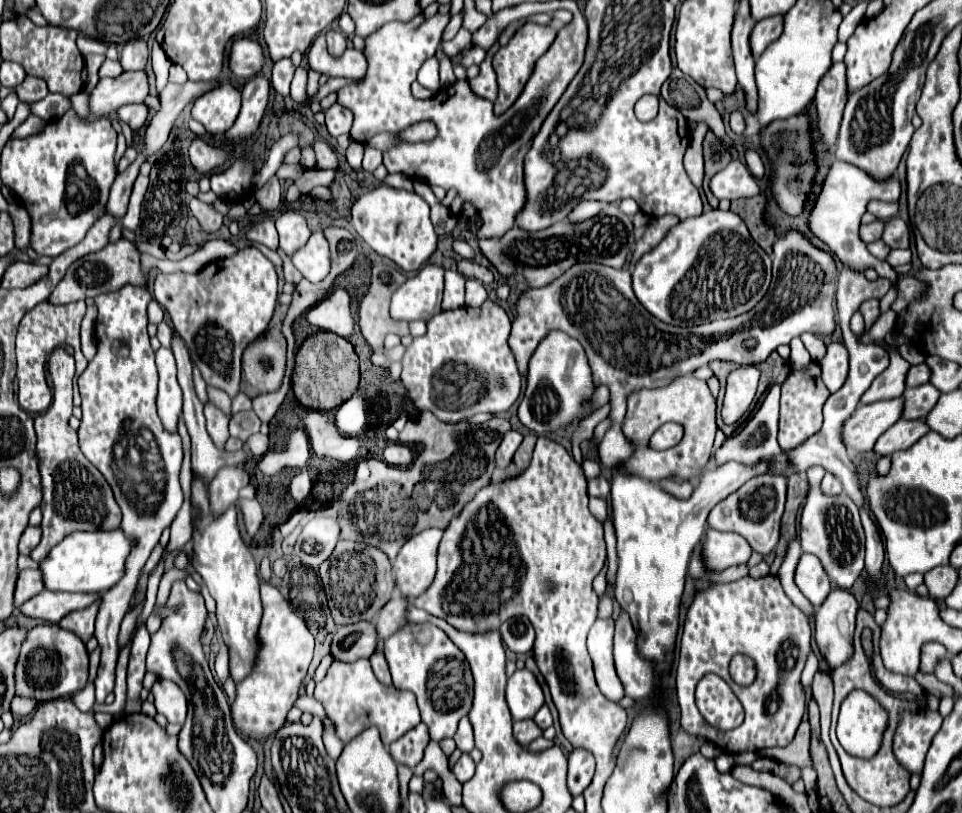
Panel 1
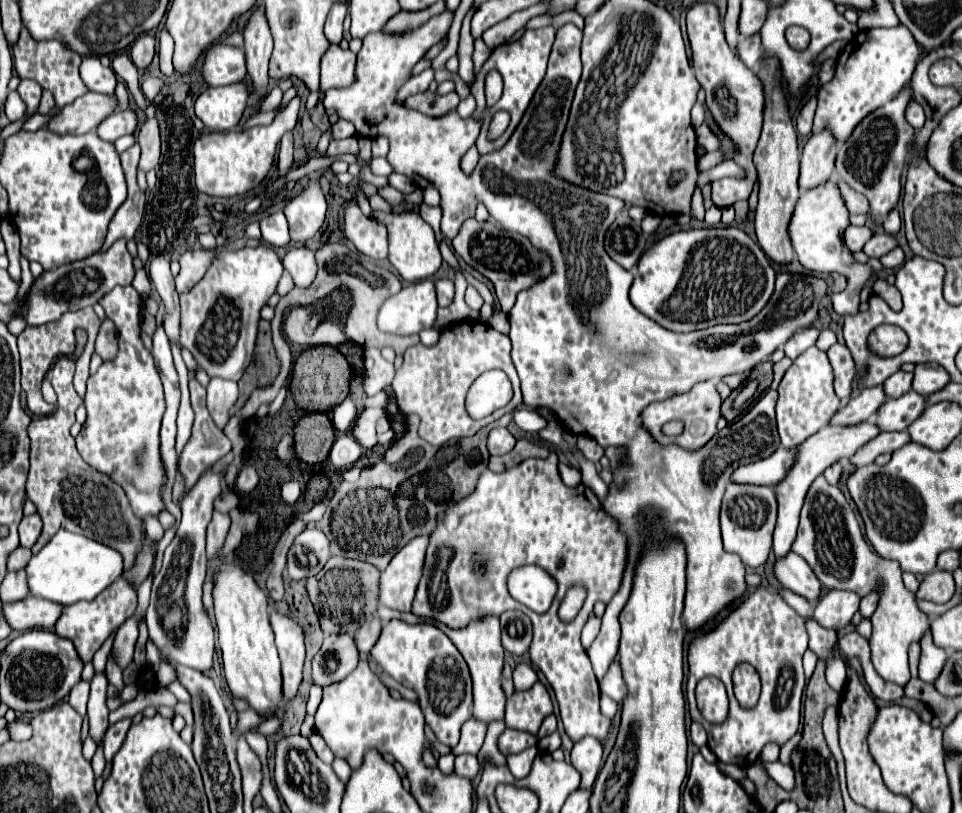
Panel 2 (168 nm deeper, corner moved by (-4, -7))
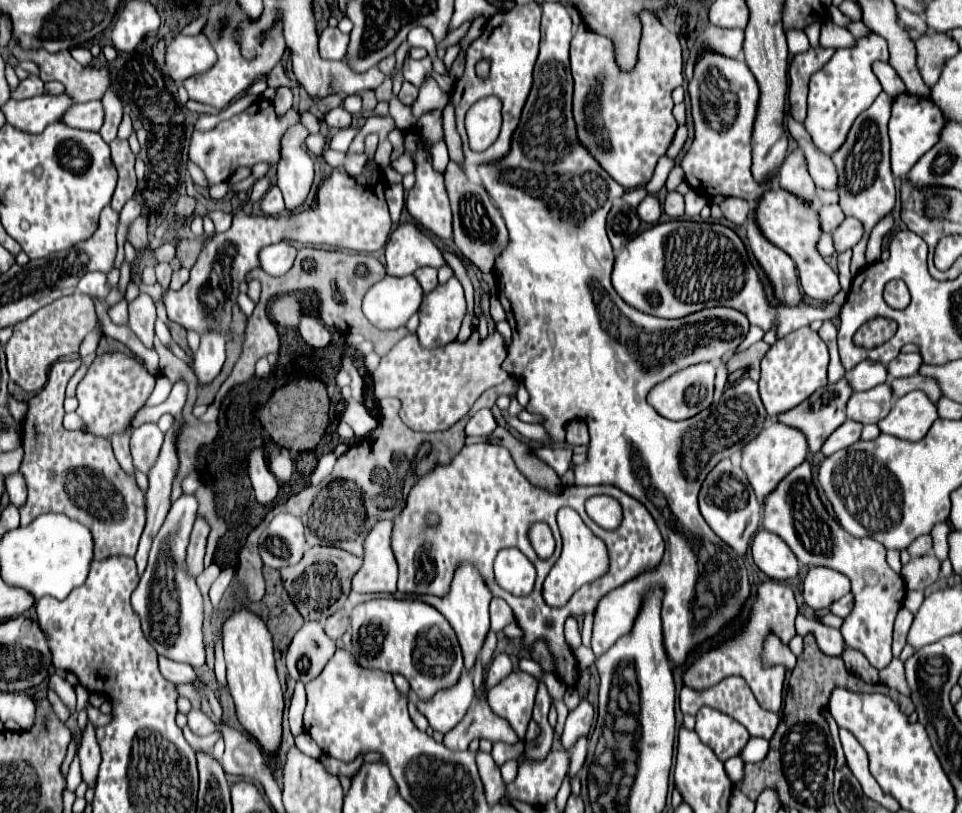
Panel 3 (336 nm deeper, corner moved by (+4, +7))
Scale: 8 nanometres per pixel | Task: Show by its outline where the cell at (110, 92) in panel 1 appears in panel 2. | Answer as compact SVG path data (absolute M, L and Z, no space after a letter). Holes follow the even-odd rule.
M87 92L73 104L61 108L61 112L49 122L49 130L85 134L95 130L115 110L119 110L119 98L115 94Z

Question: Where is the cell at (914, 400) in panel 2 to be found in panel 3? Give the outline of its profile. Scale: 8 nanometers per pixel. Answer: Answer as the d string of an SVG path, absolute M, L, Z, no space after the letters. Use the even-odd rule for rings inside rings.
M881 384L875 386L867 392L853 392L845 414L849 420L861 422L861 424L877 424L881 418L885 418L885 414L889 414L891 406L893 406L893 394L889 394L889 384Z

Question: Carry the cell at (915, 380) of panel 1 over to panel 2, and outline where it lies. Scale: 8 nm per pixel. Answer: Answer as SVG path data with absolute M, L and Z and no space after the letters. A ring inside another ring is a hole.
M899 370L893 376L889 376L883 384L885 384L885 392L889 392L889 398L899 398L911 390L911 382L913 382L913 374Z

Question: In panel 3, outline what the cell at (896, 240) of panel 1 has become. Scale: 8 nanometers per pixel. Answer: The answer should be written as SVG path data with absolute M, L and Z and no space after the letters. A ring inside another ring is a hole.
M845 218L833 232L833 244L835 244L835 252L841 254L849 248L853 248L859 240L861 240L861 224L853 218Z

